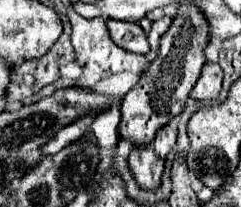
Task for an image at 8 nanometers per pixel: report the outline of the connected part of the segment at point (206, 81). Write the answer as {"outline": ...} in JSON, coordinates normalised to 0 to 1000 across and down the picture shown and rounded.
{"outline":[[[855,300],[788,464],[805,483],[896,483],[913,425],[921,425],[921,329],[905,309]]]}

